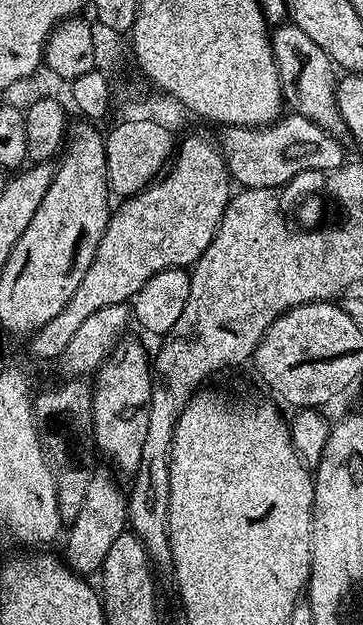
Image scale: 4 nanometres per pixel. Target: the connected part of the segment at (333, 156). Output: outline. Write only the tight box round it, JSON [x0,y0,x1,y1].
[215,113,347,187]

